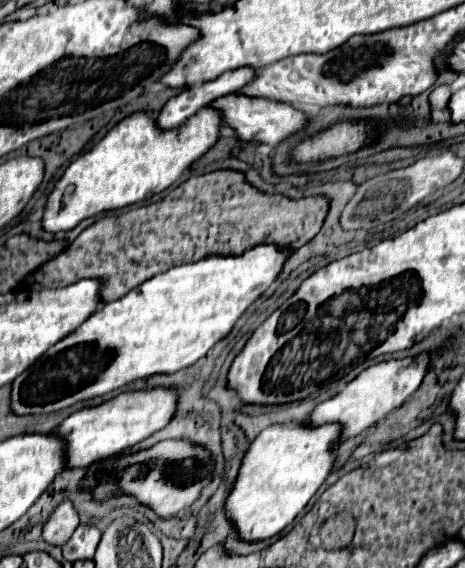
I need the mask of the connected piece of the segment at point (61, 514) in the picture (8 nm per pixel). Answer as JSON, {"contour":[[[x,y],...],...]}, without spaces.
{"contour":[[[63,502],[49,516],[49,520],[43,528],[43,540],[53,544],[53,546],[61,546],[69,540],[69,536],[73,536],[73,532],[77,530],[77,524],[79,524],[77,512],[73,510],[71,504]]]}

